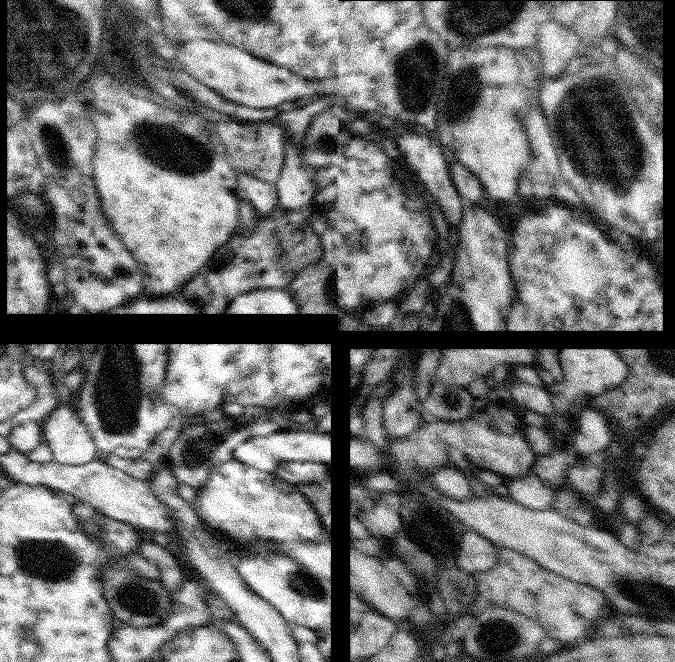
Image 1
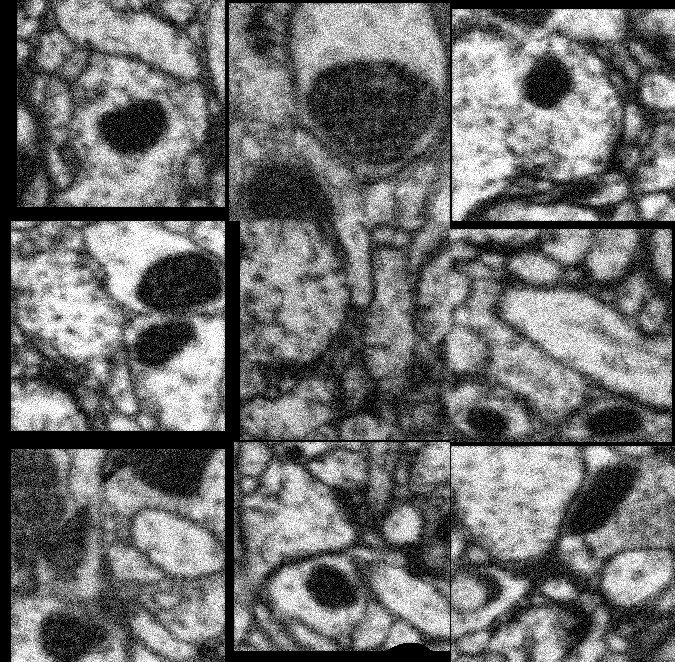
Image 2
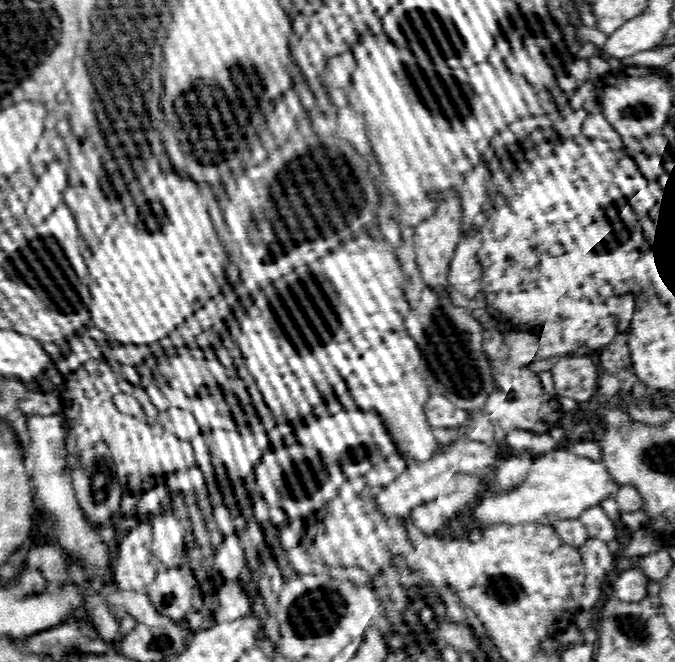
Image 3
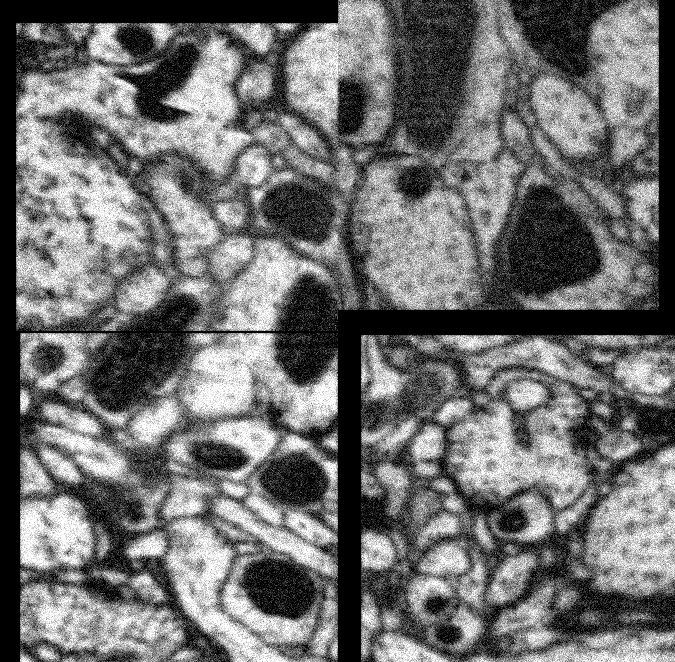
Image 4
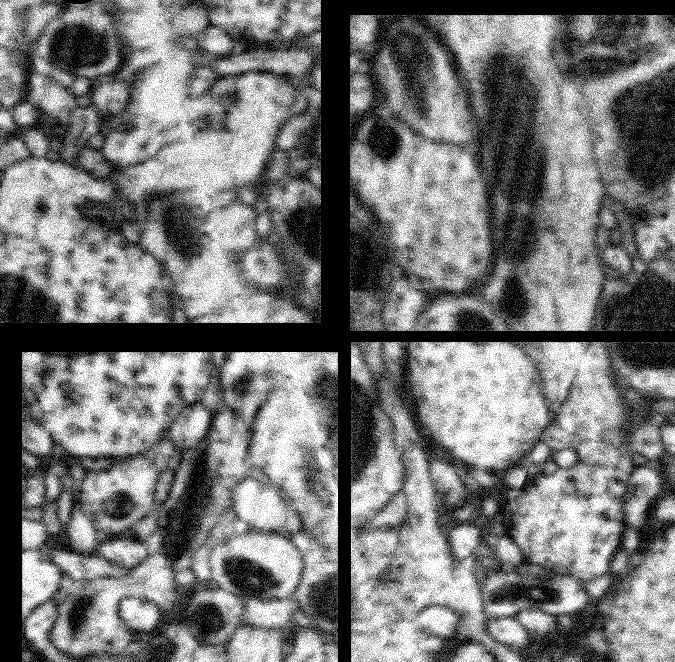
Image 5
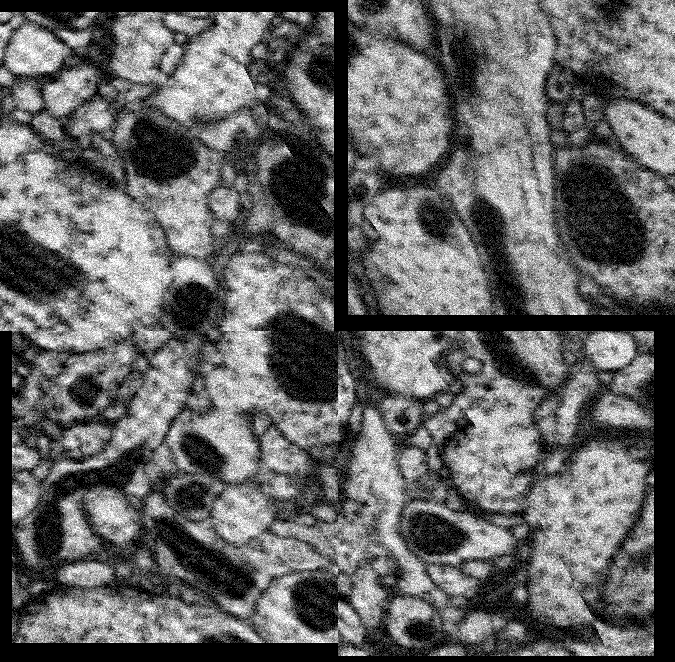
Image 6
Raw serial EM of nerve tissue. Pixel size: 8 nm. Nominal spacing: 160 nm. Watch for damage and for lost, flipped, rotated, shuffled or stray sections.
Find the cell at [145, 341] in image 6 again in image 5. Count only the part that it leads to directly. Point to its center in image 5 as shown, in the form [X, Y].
[194, 424]

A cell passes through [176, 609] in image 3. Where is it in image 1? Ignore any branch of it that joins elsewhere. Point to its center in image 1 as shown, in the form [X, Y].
[480, 553]

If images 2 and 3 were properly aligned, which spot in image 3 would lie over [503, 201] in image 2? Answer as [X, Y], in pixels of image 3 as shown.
[349, 413]

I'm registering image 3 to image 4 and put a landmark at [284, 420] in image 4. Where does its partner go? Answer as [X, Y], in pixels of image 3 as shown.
[321, 410]

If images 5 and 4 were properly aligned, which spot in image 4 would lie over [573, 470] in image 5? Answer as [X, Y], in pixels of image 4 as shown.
[527, 402]

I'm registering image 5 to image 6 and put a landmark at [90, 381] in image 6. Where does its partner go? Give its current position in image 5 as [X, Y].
[122, 489]

